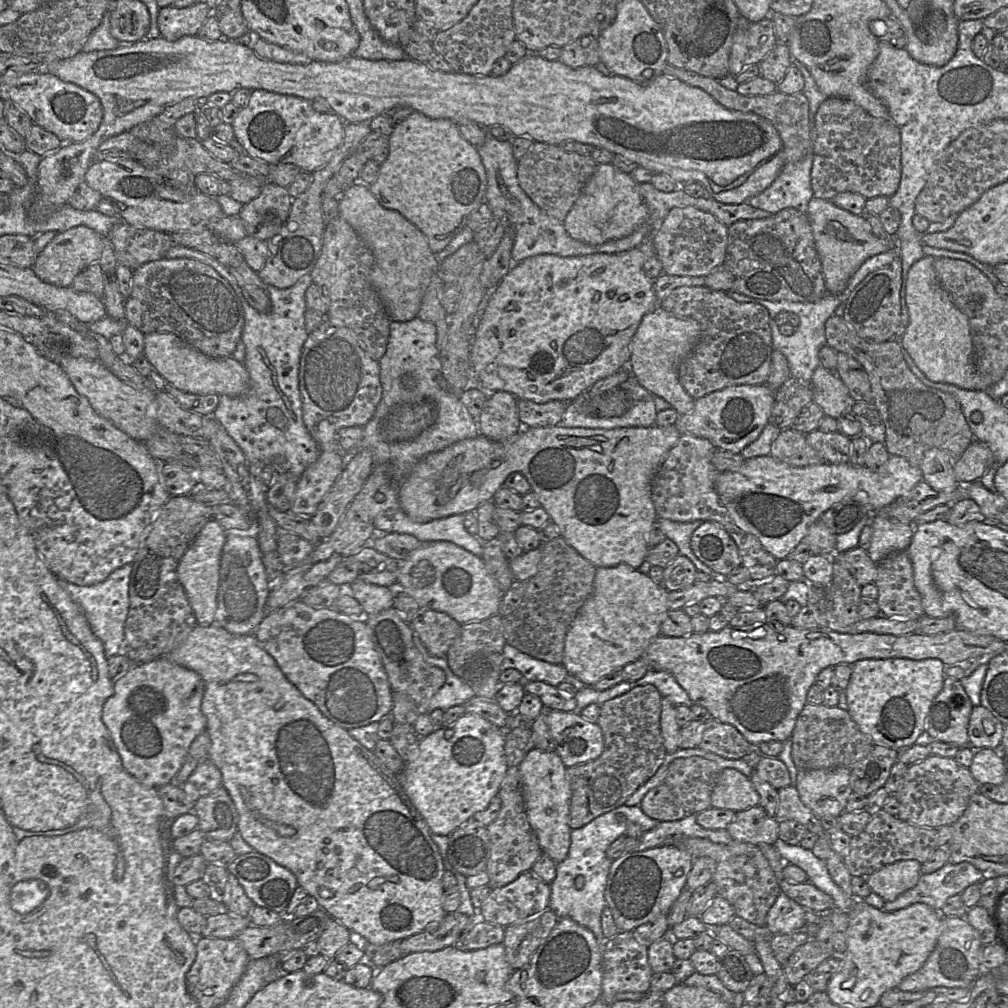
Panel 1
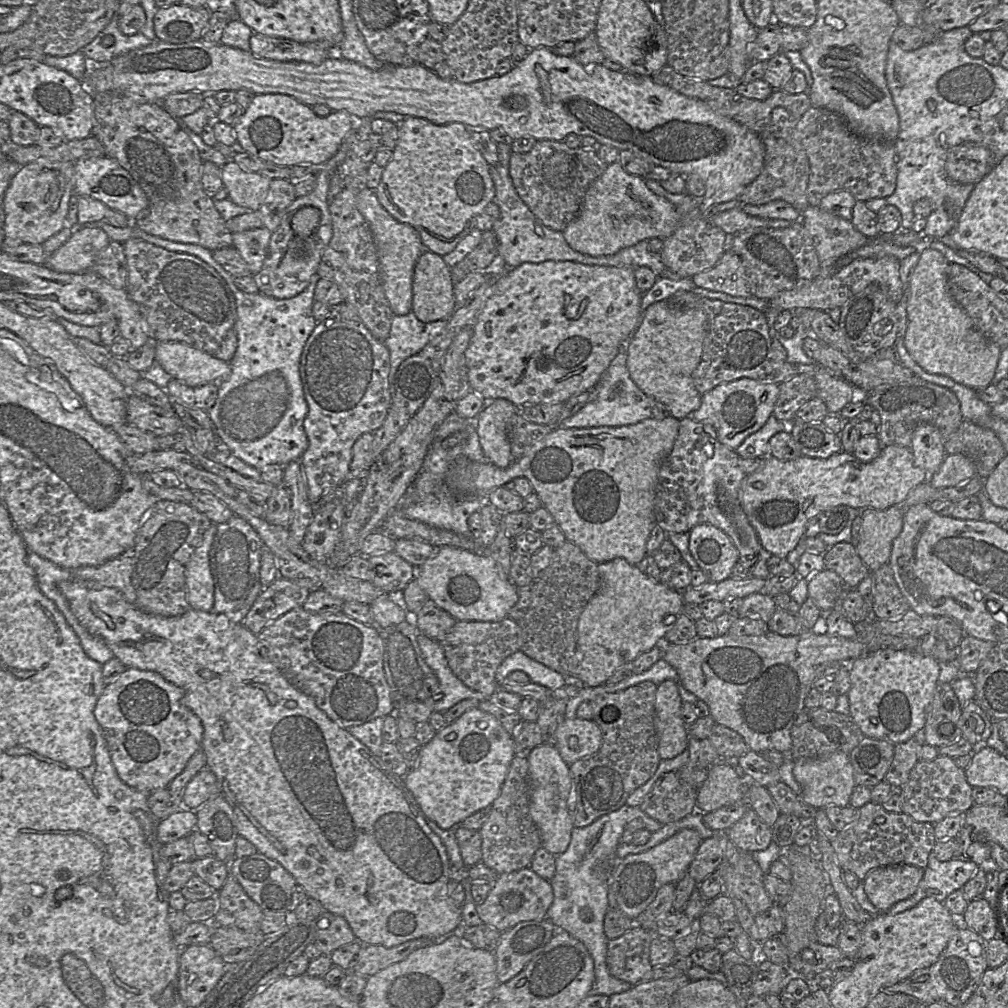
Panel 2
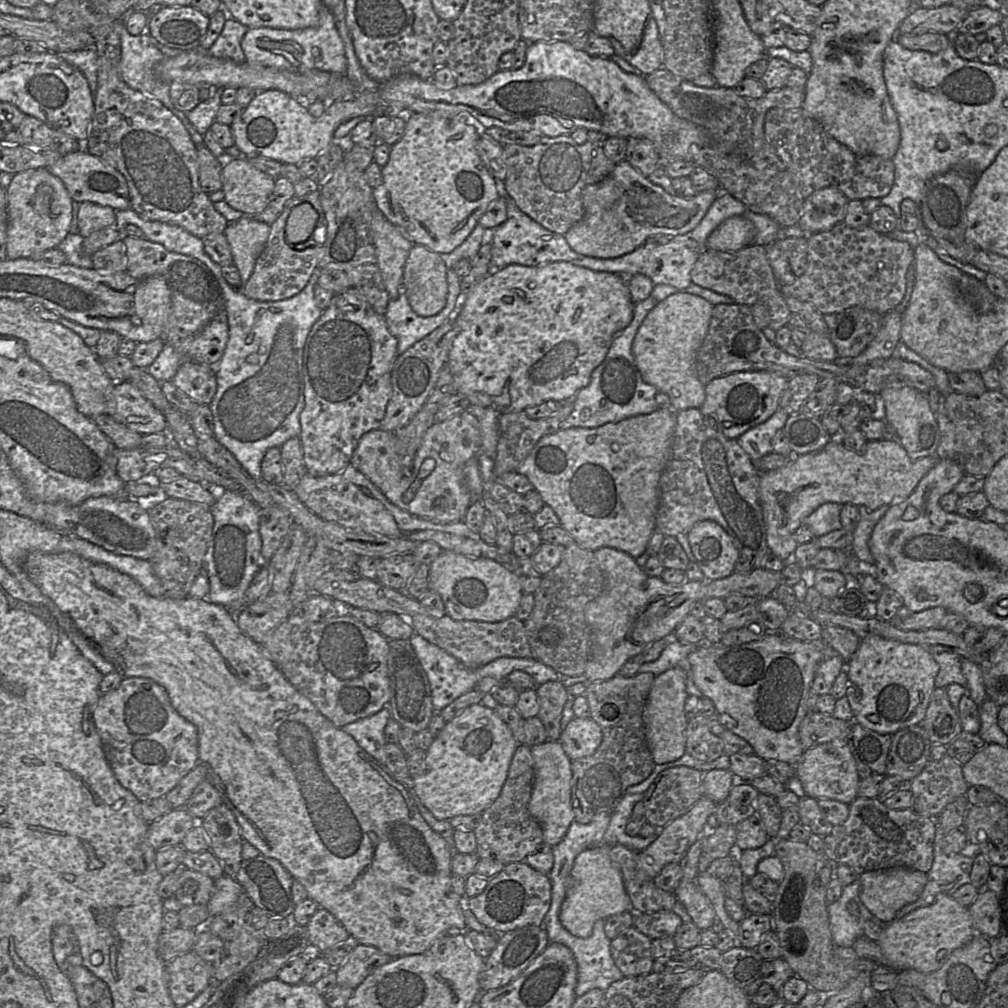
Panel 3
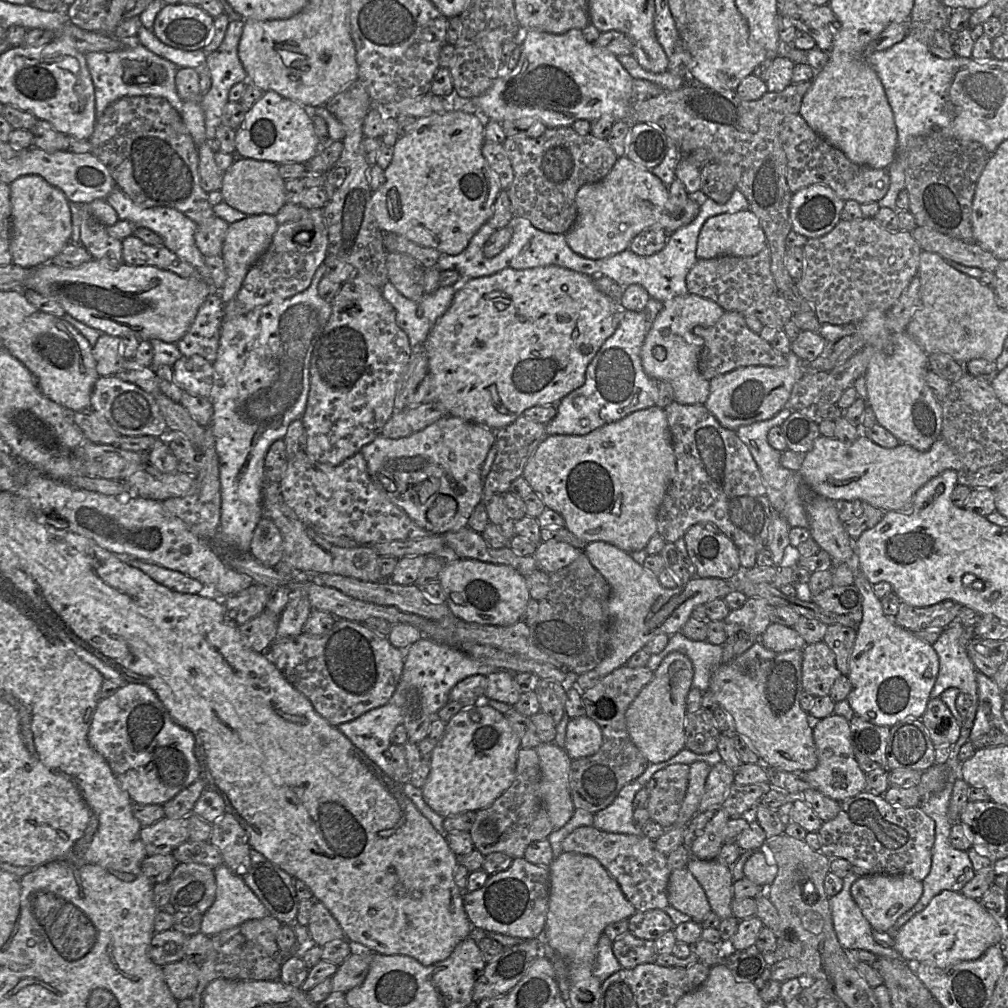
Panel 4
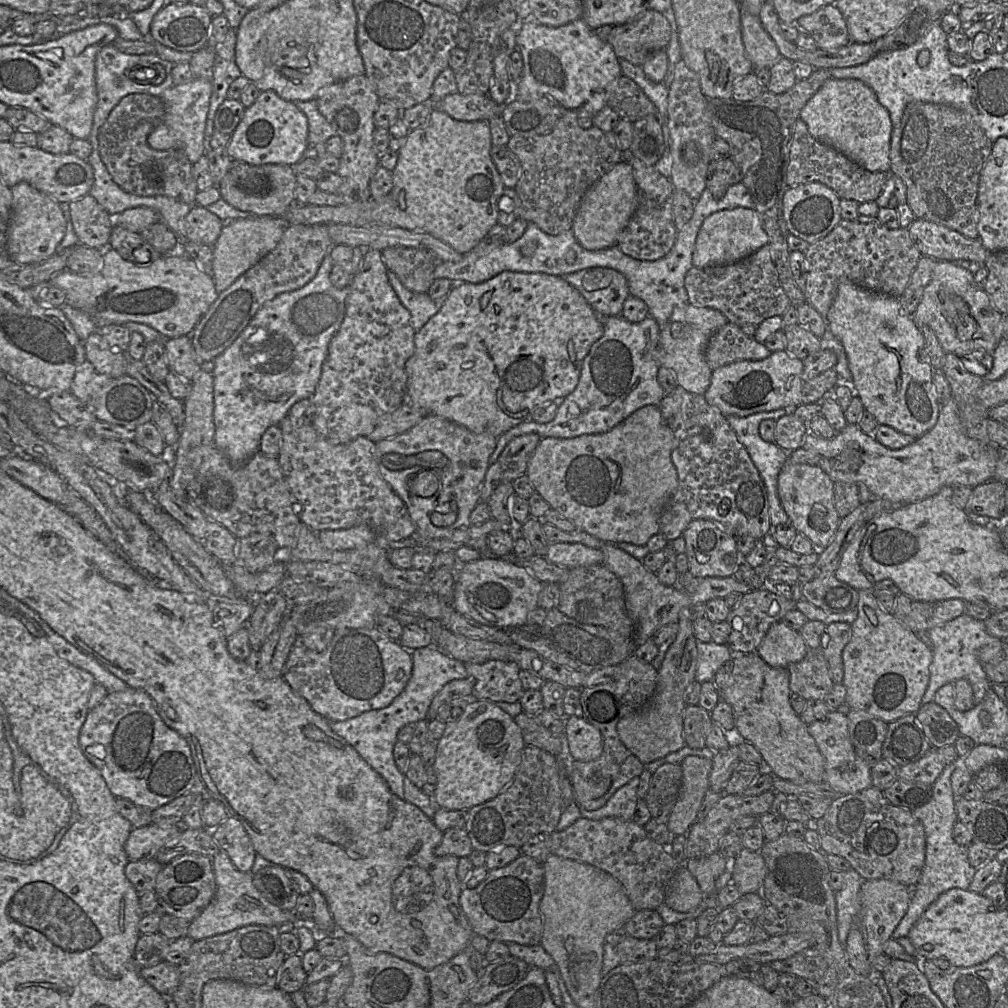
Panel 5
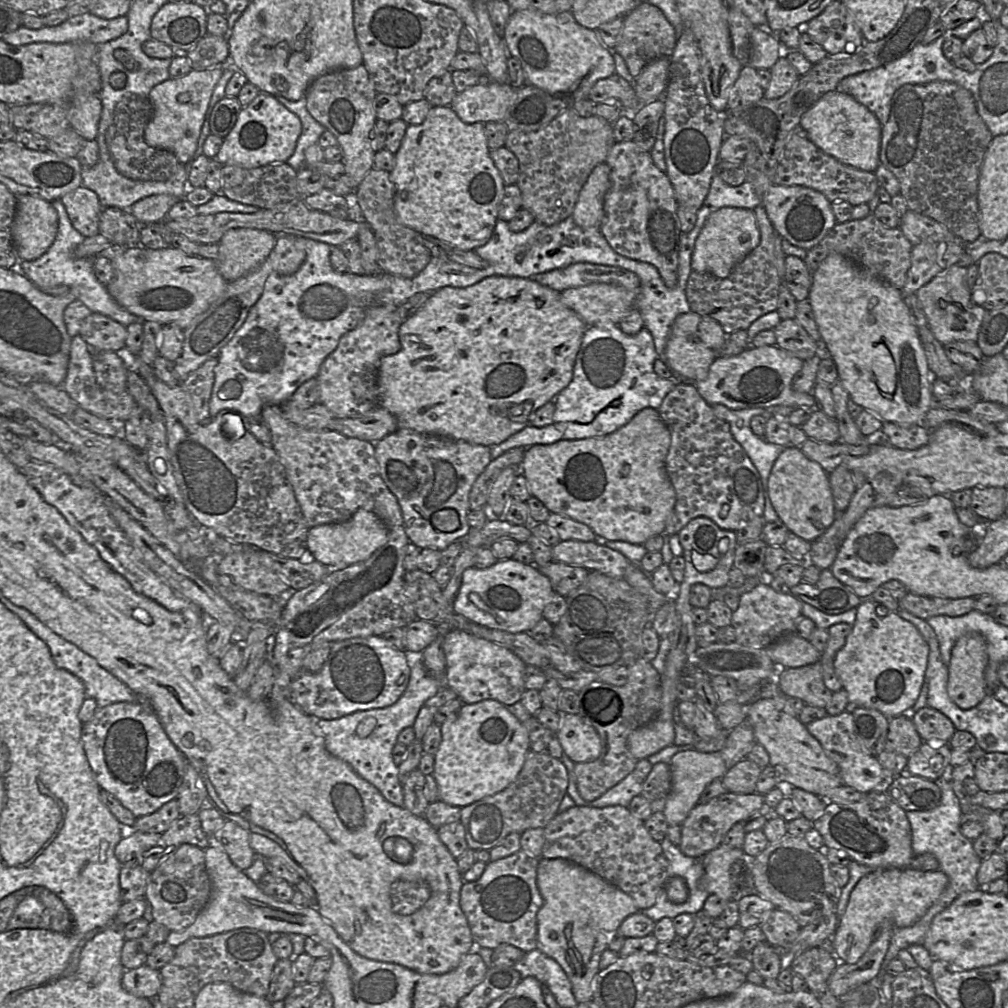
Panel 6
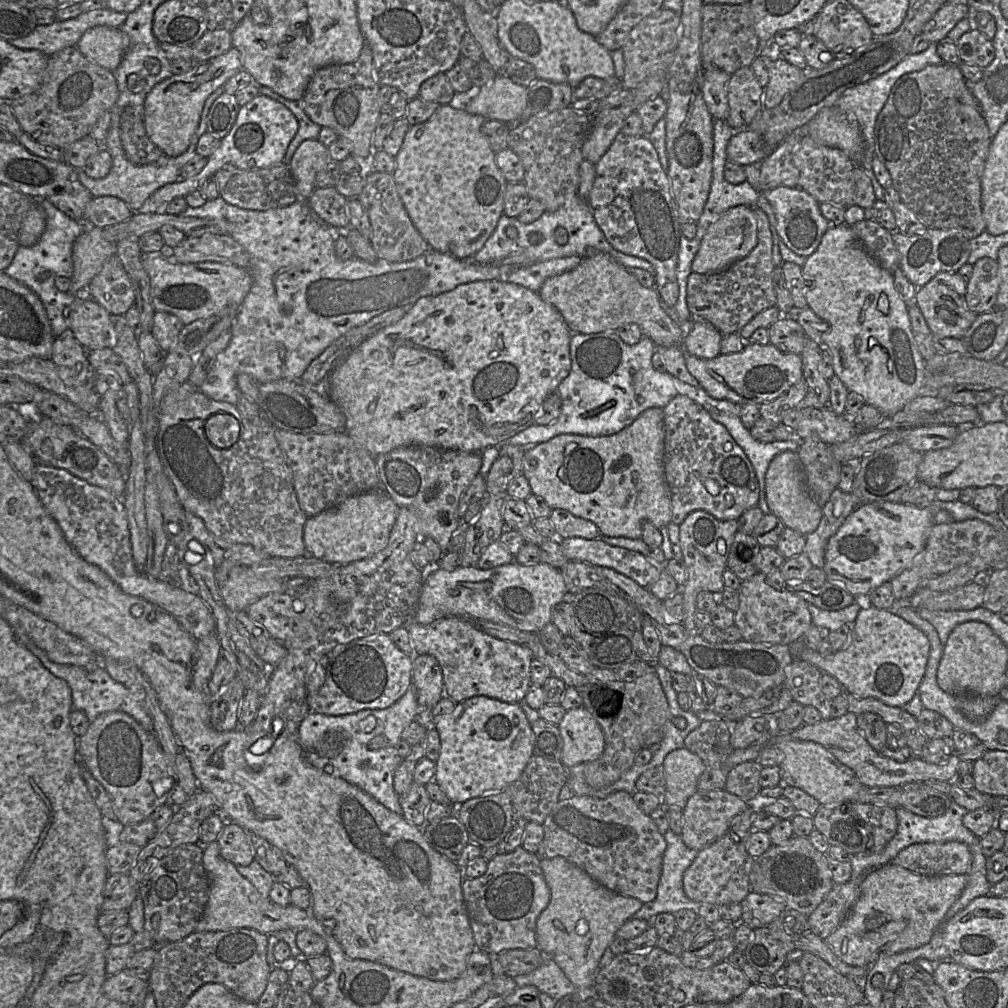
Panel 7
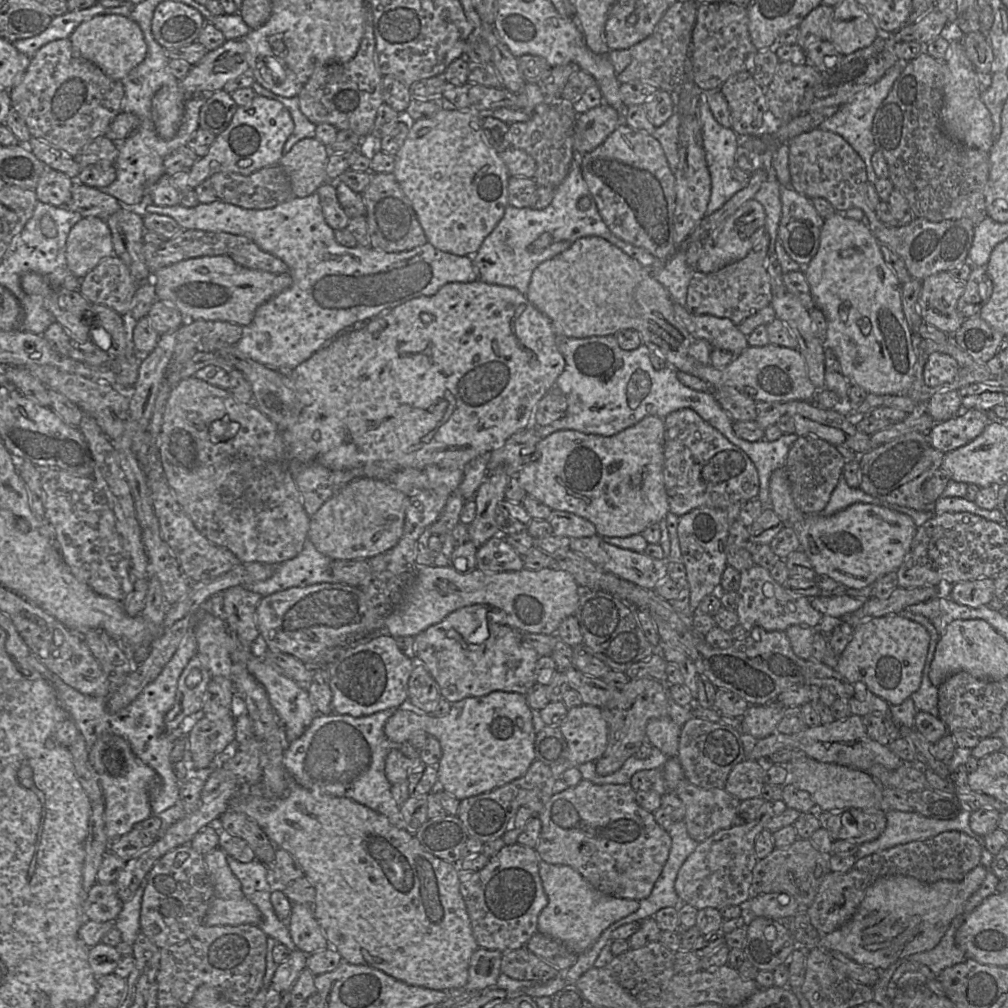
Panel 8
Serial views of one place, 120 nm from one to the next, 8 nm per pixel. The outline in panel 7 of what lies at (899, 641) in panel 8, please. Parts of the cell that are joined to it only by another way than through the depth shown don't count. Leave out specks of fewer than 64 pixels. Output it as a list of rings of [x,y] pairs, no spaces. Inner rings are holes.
[[[871,605],[868,608],[861,608],[859,611],[856,620],[851,625],[850,640],[843,649],[823,656],[818,651],[806,647],[804,650],[798,651],[799,657],[795,657],[795,659],[806,661],[823,673],[828,673],[836,678],[842,685],[844,692],[852,693],[860,698],[873,697],[889,706],[901,708],[918,691],[925,674],[929,651],[929,639],[921,630],[893,612]]]

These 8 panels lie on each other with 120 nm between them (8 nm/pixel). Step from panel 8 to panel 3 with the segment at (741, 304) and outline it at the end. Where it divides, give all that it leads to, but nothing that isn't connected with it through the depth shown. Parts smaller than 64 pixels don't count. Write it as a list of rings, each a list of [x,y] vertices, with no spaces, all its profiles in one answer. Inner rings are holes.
[[[752,243],[738,251],[706,250],[695,262],[690,275],[694,284],[728,296],[736,304],[750,307],[756,303],[766,305],[769,312],[768,327],[775,332],[788,324],[791,312],[780,292],[764,246]]]

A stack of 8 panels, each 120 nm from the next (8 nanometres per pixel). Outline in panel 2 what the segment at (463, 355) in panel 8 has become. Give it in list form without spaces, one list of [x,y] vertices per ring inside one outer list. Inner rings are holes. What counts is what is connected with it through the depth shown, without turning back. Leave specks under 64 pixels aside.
[[[552,260],[507,268],[495,278],[464,353],[471,390],[484,400],[503,398],[523,407],[565,403],[594,388],[641,322],[644,293],[636,285],[635,268]]]

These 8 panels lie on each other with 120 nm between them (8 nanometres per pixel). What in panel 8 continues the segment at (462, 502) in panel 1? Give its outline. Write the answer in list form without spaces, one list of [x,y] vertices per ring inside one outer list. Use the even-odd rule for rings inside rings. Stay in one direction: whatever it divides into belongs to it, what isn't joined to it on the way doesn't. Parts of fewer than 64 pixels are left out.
[[[648,416],[643,418],[643,420],[634,426],[626,428],[625,430],[612,436],[585,434],[576,430],[559,430],[553,432],[545,438],[540,439],[535,447],[526,449],[527,457],[524,460],[522,468],[515,477],[517,478],[520,486],[526,491],[527,495],[539,500],[551,510],[569,512],[590,521],[595,526],[597,534],[600,537],[628,537],[641,534],[647,527],[652,524],[659,523],[670,511],[663,475],[664,419],[665,418],[660,418],[658,416]]]

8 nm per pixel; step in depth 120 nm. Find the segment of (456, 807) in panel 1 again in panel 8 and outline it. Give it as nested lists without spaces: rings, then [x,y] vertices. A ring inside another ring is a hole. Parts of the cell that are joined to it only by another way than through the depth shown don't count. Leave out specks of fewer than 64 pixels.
[[[494,691],[480,697],[466,697],[453,703],[448,714],[435,716],[421,710],[401,705],[388,718],[384,728],[384,734],[395,745],[408,741],[415,732],[425,732],[435,737],[441,746],[442,757],[437,764],[438,786],[443,791],[453,795],[458,800],[477,796],[492,791],[522,777],[535,756],[535,737],[531,709],[527,704],[526,696],[514,693]]]

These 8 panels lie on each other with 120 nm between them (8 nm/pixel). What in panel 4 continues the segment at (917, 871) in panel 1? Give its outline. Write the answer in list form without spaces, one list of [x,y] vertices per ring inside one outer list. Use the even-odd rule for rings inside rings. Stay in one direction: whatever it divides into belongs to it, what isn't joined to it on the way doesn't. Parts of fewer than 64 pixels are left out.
[[[874,874],[859,877],[851,894],[873,930],[887,932],[898,918],[909,911],[920,899],[923,883],[909,875]]]

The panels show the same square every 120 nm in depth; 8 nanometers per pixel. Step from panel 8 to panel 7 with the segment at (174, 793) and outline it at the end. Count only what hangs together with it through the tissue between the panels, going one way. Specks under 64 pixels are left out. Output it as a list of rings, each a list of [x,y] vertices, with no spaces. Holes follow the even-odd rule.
[[[26,643],[24,647],[51,674],[67,682],[71,690],[73,710],[84,712],[90,723],[106,712],[121,711],[135,719],[147,732],[153,733],[153,720],[147,711],[145,702],[139,700],[130,688],[112,679],[102,664],[98,664],[91,670],[73,665],[57,664],[49,660],[45,652],[37,648],[33,643]]]

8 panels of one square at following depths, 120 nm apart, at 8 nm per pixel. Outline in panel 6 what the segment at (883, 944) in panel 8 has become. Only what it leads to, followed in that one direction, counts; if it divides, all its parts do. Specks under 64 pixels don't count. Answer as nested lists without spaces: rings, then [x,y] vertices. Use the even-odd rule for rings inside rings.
[[[911,867],[875,869],[863,876],[851,892],[846,910],[839,919],[836,931],[832,936],[834,955],[841,962],[855,964],[866,953],[876,932],[884,922],[891,922],[897,928],[913,925],[935,903],[947,887],[948,882],[948,876],[942,871],[920,871]]]

